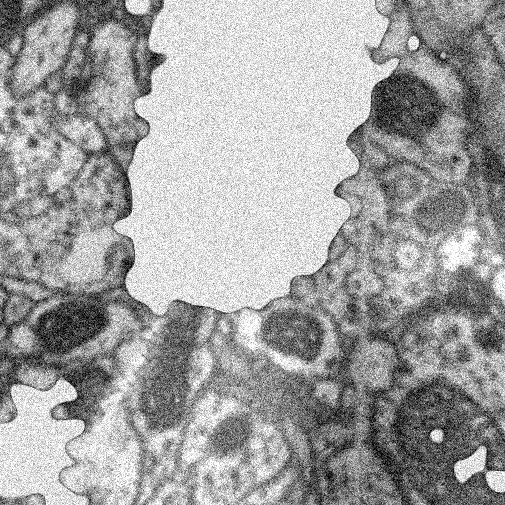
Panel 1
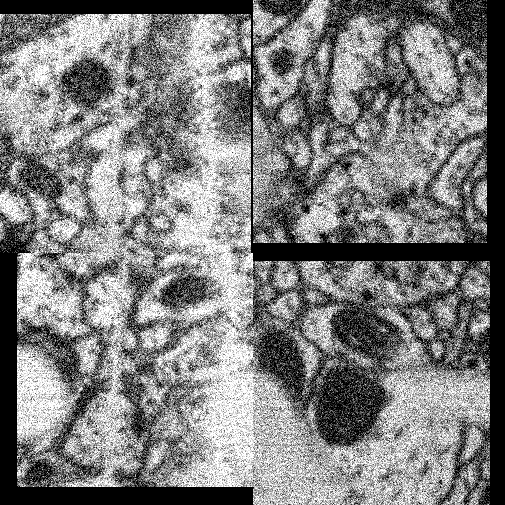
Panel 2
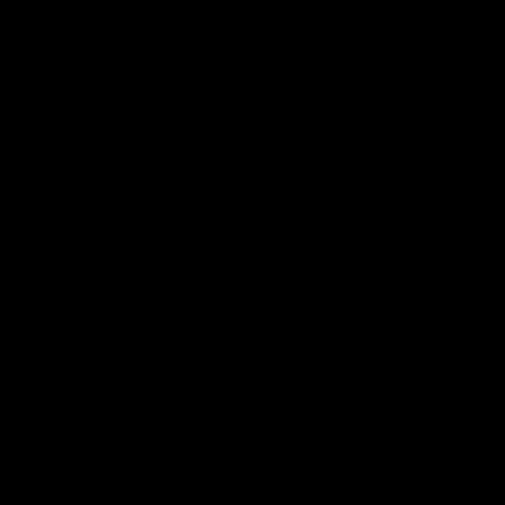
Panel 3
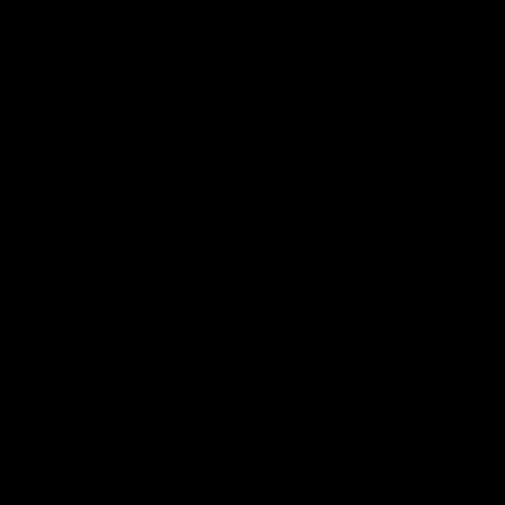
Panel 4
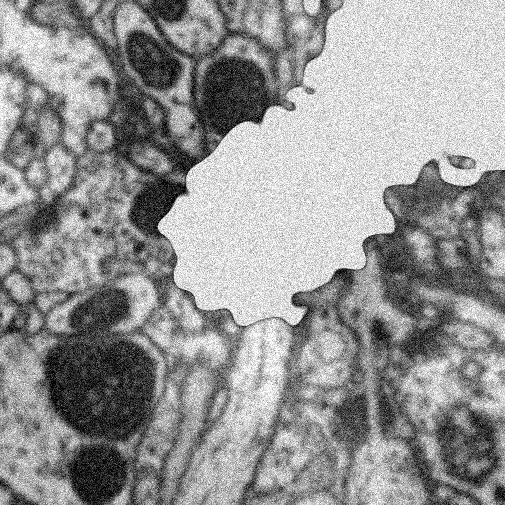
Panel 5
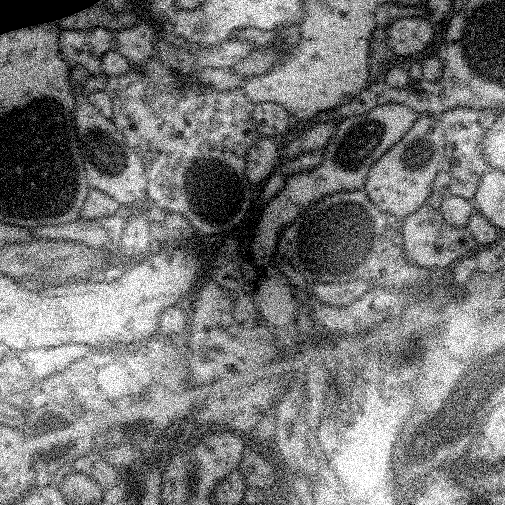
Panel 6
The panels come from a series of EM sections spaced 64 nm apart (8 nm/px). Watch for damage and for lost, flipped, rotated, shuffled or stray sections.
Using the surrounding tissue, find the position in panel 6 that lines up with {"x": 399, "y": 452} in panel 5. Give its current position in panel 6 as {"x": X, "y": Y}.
{"x": 23, "y": 470}

